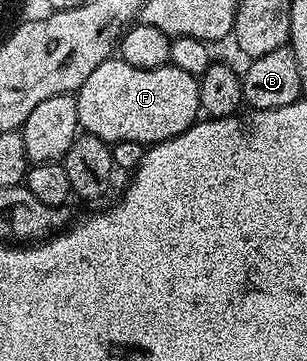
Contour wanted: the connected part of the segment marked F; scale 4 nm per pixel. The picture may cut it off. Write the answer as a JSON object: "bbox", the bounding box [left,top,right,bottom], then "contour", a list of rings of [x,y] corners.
{"bbox":[75,57,201,145],"contour":[[[119,57],[105,59],[103,65],[83,81],[75,98],[80,130],[110,145],[123,141],[142,145],[162,143],[192,127],[201,111],[198,76],[174,65],[135,69]]]}

